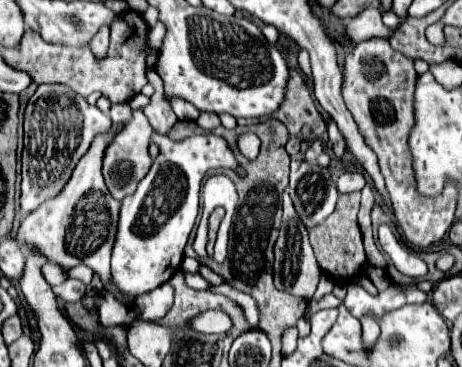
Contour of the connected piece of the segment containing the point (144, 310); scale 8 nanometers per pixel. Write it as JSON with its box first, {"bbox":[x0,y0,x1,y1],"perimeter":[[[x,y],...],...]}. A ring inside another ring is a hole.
{"bbox":[135,283,173,321],"perimeter":[[[163,283],[159,289],[145,293],[141,299],[137,299],[135,309],[139,319],[157,321],[161,319],[173,303],[173,287],[169,283]]]}

